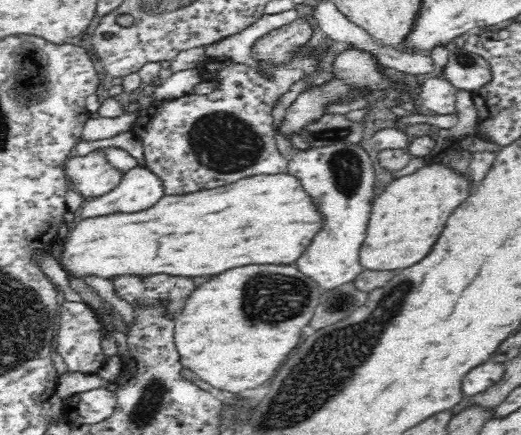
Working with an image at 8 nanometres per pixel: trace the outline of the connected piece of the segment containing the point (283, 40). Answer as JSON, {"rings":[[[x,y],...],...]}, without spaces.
{"rings":[[[298,17],[292,23],[287,23],[268,35],[260,37],[252,45],[251,54],[256,53],[258,61],[286,61],[291,57],[291,50],[297,45],[304,44],[312,39],[314,27],[304,17]]]}

